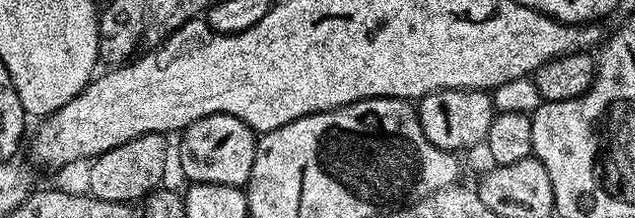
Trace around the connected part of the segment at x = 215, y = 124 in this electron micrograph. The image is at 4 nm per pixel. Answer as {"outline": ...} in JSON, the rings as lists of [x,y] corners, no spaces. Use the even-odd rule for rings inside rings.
{"outline":[[[210,114],[185,126],[179,133],[178,139],[180,139],[180,168],[184,171],[186,181],[193,184],[214,183],[236,188],[247,185],[250,169],[254,166],[258,136],[250,126],[246,126],[246,122],[230,114]]]}

